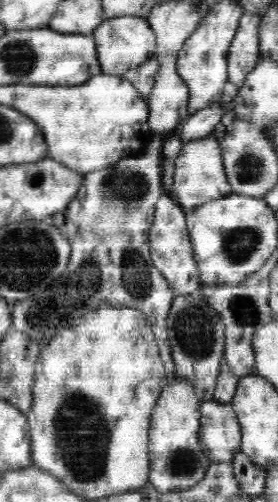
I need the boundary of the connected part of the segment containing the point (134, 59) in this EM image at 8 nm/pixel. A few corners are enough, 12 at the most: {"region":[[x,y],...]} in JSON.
{"region":[[143,16],[104,20],[93,32],[101,73],[122,77],[155,56]]}

